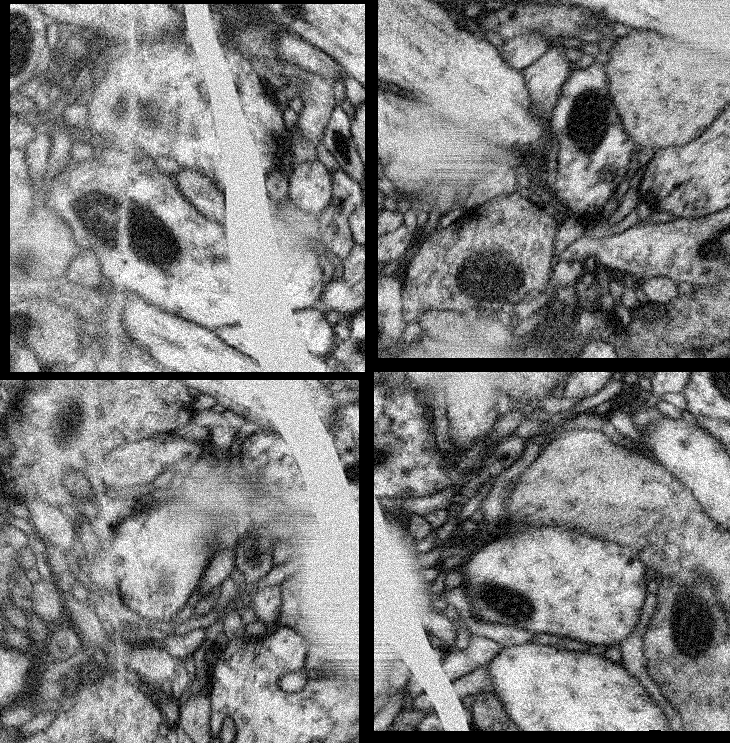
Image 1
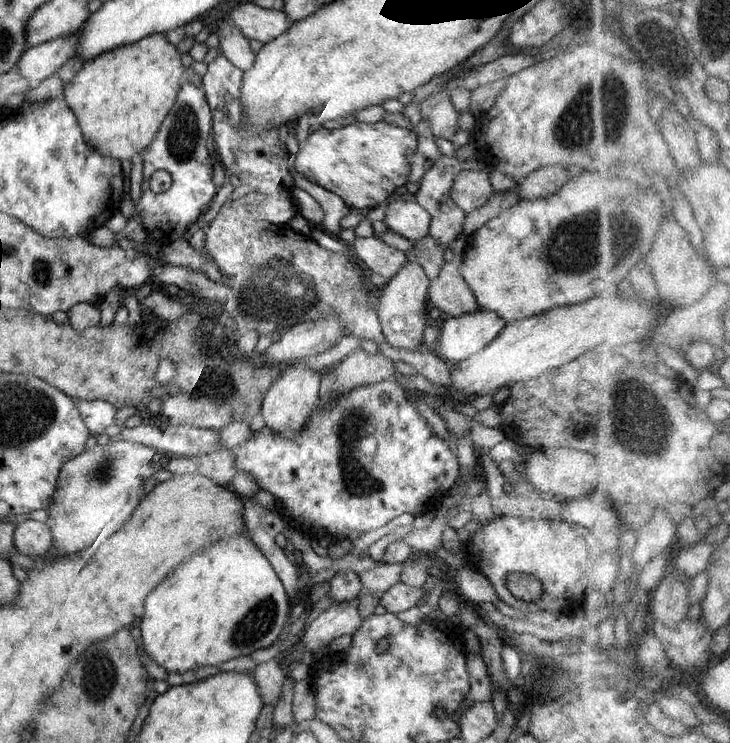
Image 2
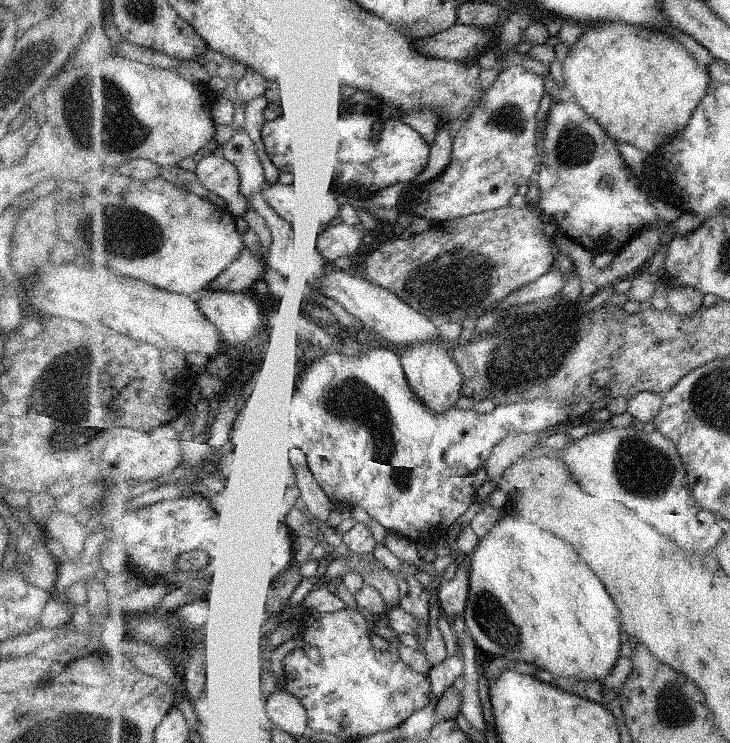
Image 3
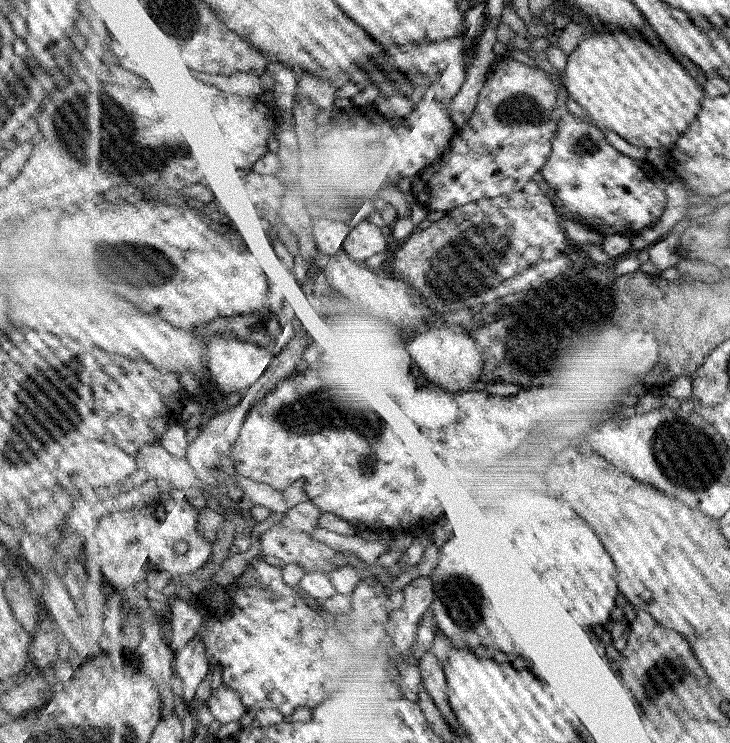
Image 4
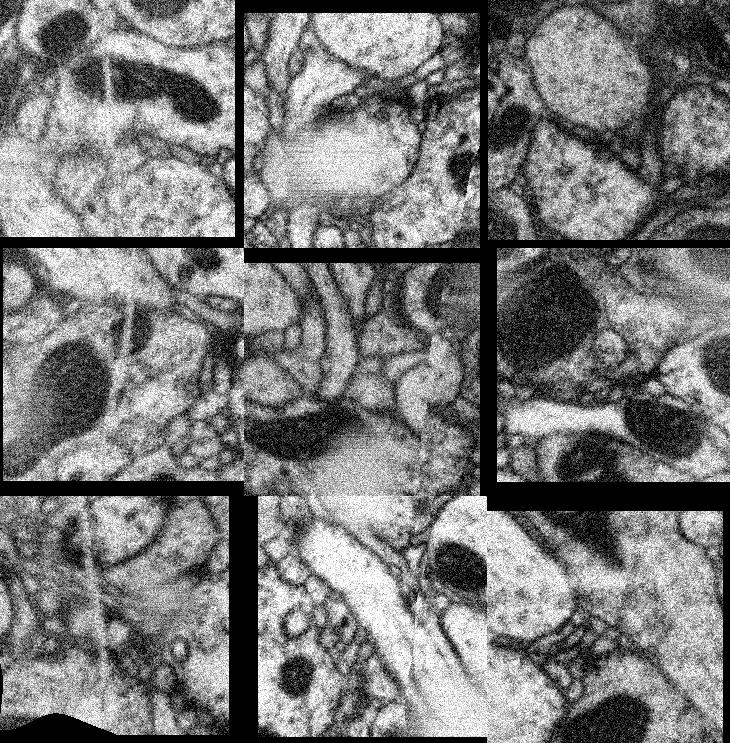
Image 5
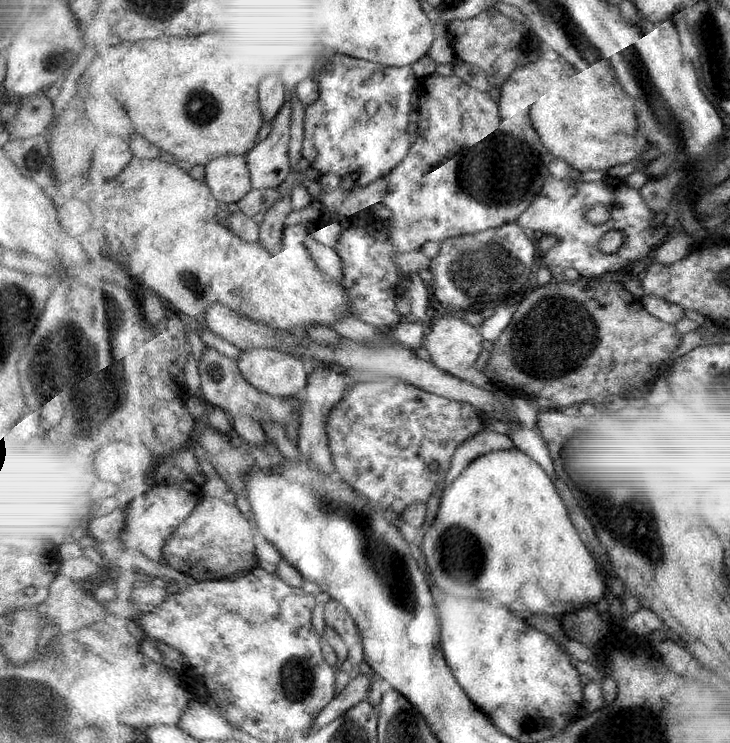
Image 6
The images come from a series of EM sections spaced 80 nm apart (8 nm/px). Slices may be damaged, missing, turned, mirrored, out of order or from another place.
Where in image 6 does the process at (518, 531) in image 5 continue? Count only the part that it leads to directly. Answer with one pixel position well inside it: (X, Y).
(499, 526)

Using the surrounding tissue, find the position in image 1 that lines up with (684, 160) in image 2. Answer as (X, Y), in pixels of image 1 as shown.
(41, 155)

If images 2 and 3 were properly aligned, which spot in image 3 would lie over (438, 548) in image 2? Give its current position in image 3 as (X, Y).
(327, 539)

